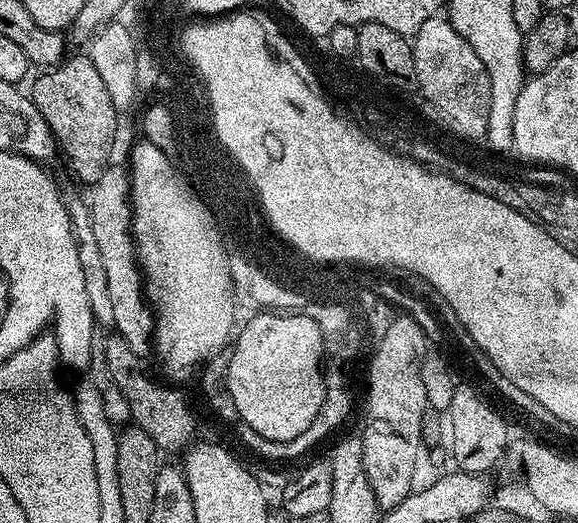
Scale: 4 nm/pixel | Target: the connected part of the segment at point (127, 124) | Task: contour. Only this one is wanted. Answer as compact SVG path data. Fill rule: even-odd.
M120 21L110 22L104 26L90 42L89 56L94 63L99 75L102 76L103 83L107 86L107 91L111 94L111 101L117 110L115 140L111 143L110 165L126 166L130 151L133 149L133 142L136 141L136 134L133 134L133 121L127 112L133 105L139 84L137 81L138 63L137 57L139 49L135 47L135 41L130 31Z

